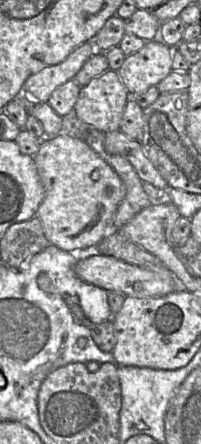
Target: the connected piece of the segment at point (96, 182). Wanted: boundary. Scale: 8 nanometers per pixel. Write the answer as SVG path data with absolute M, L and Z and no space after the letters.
M63 134L45 137L33 158L44 187L44 198L35 215L40 220L51 245L70 252L74 249L97 246L110 230L119 230L113 229L113 219L125 197L126 187L114 169L89 145L80 139Z

